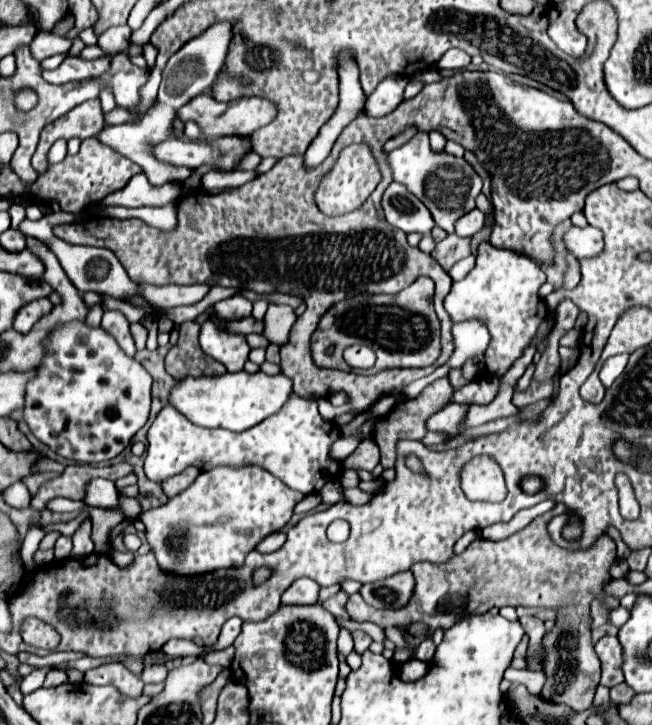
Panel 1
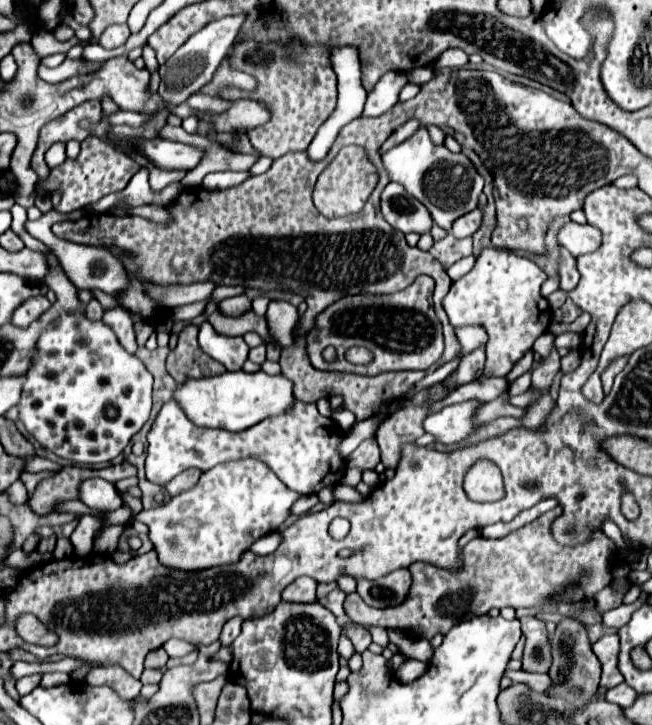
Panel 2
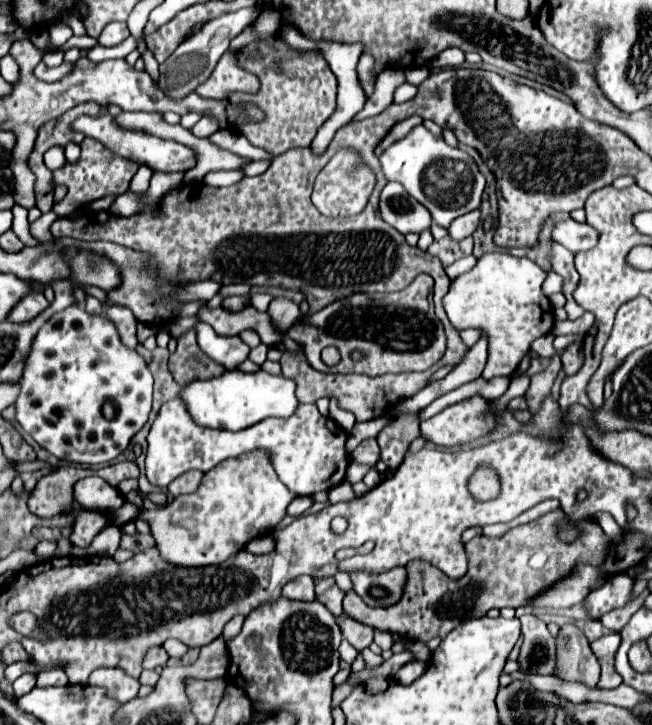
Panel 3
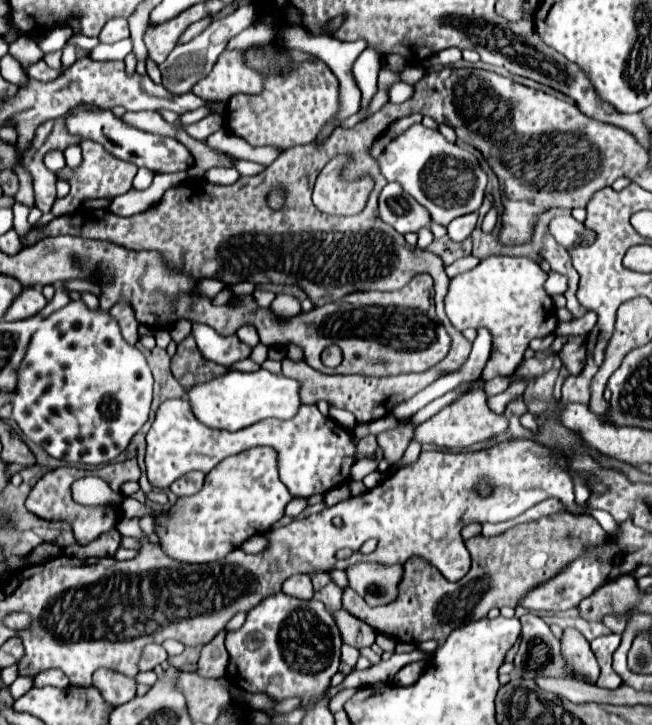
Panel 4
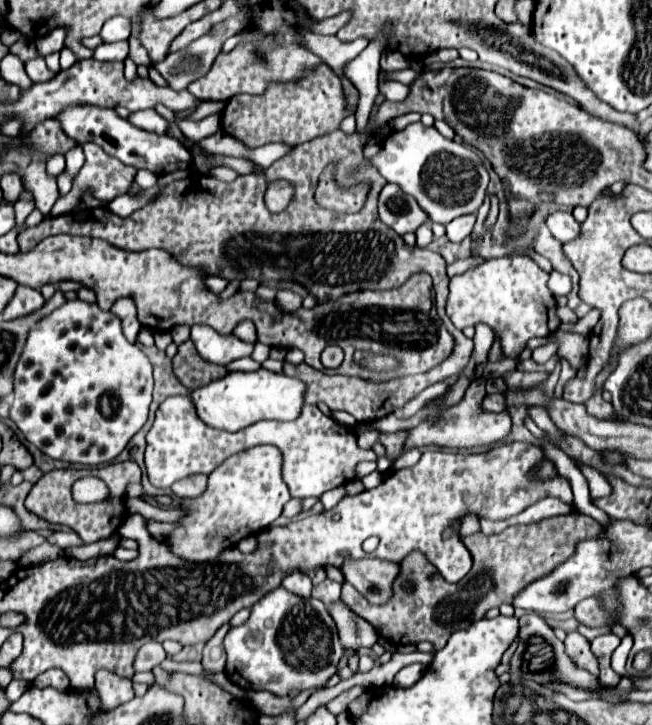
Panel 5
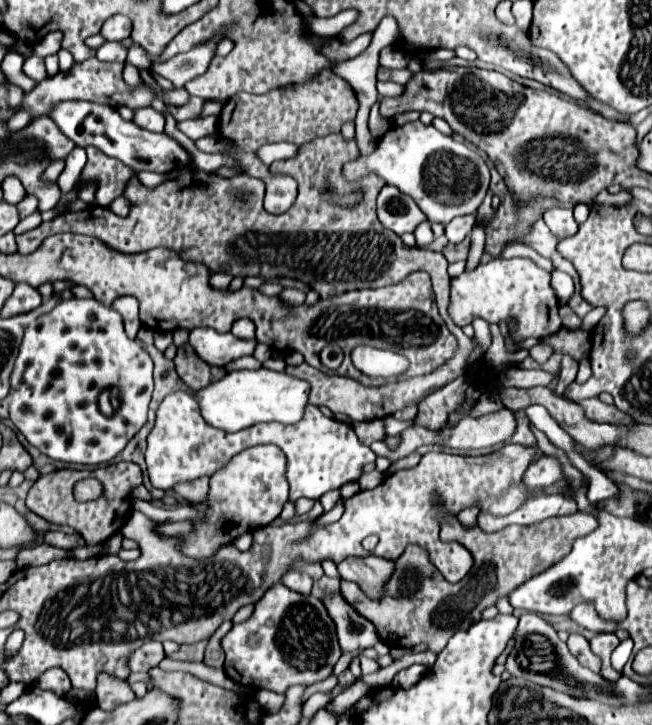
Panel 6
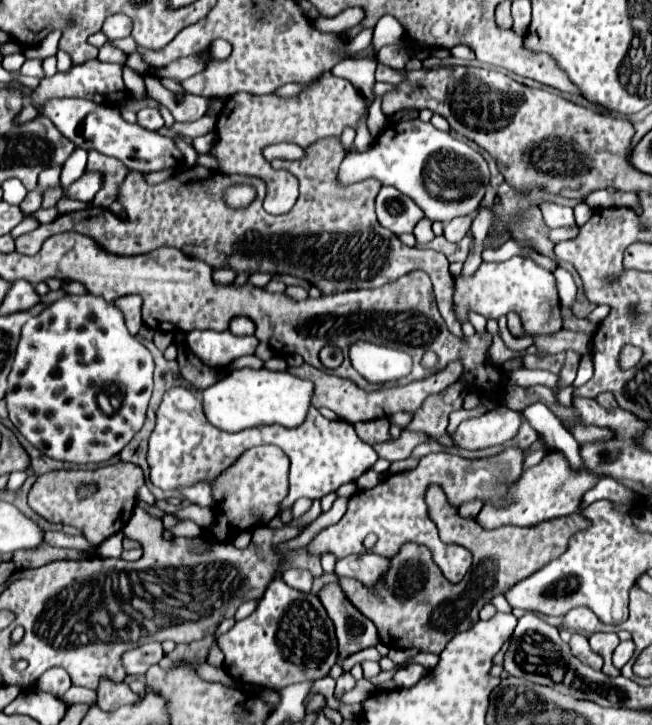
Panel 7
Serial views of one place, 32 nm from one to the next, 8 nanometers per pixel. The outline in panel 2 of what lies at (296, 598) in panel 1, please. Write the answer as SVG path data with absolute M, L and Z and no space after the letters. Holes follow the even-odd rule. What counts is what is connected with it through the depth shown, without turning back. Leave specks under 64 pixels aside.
M302 576L298 580L294 580L284 592L282 592L282 600L286 602L296 602L296 604L308 604L308 602L316 602L316 580Z

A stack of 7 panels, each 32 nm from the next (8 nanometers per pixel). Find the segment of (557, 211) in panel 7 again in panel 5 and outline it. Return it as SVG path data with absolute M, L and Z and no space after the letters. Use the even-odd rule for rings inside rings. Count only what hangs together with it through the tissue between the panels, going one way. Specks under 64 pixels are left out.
M554 212L546 220L546 226L550 228L552 236L562 244L574 240L580 234L580 224L574 220L574 216L570 212Z

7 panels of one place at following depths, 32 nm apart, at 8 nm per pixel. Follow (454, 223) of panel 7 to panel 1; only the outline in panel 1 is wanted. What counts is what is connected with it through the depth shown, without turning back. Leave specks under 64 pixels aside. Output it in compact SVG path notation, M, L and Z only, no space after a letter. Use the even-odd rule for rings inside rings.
M474 208L472 212L468 212L464 218L460 218L456 222L456 234L458 236L474 236L476 232L480 232L484 228L484 218L486 216L478 208Z

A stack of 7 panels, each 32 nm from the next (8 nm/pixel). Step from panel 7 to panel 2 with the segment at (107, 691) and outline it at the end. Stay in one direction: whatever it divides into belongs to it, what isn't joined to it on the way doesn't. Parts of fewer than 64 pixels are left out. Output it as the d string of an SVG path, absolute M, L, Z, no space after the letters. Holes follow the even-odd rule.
M112 664L112 666L96 666L92 668L86 678L84 678L86 684L92 684L92 686L110 686L114 688L122 698L126 700L132 700L132 696L138 696L140 694L140 688L142 688L142 682L136 680L134 676L130 676L122 666L118 664Z

